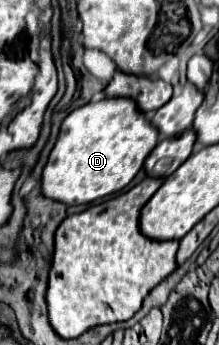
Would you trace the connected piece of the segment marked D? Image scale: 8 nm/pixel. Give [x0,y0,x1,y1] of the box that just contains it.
[42,97,158,205]

